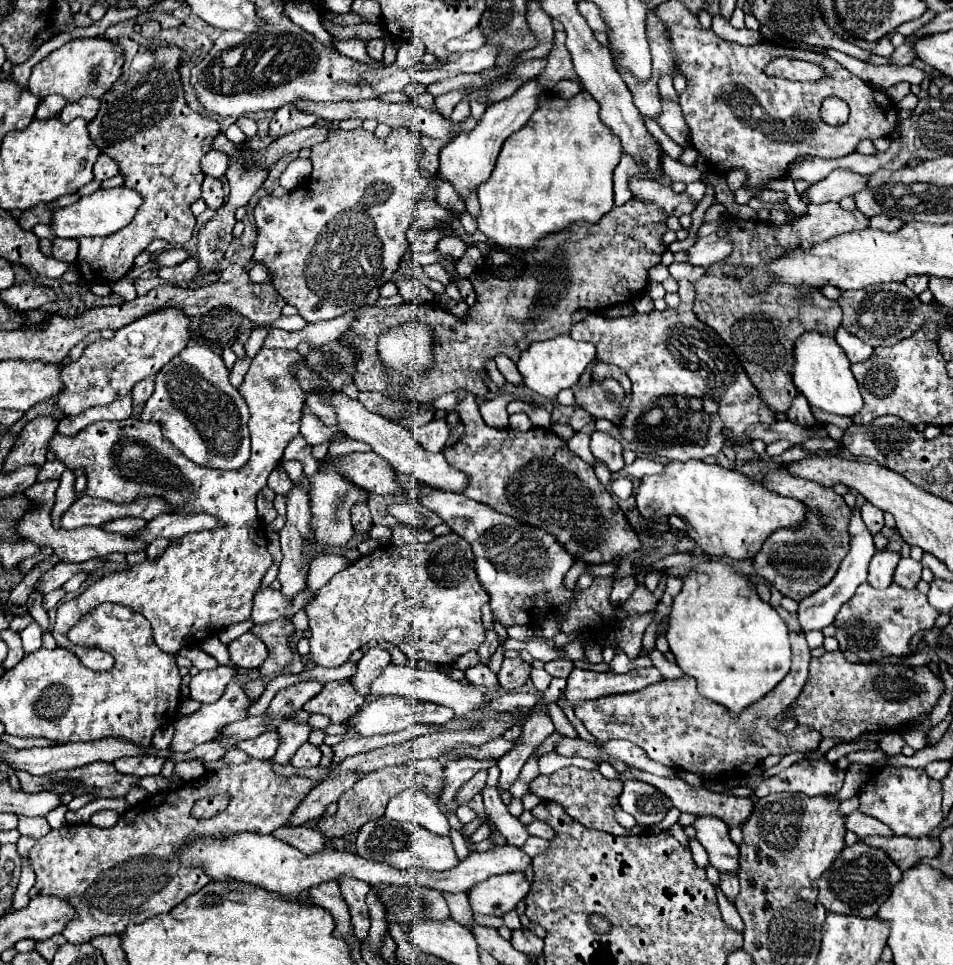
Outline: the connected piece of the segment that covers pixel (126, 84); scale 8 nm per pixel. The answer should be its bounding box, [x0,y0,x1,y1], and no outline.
[76,38,220,284]

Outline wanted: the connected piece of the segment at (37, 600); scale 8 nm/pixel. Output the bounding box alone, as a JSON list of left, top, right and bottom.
[28,592,48,632]

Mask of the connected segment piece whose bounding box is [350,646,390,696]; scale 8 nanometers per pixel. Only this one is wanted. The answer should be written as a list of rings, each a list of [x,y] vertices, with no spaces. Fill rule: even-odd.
[[[380,646],[370,648],[362,660],[358,662],[358,670],[356,674],[350,678],[350,684],[354,686],[354,690],[360,696],[368,694],[368,688],[372,686],[372,682],[376,680],[376,676],[382,674],[382,670],[390,664],[390,654],[386,650],[382,650]]]

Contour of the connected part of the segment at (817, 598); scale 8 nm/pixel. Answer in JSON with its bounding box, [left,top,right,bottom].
[798,494,876,632]

